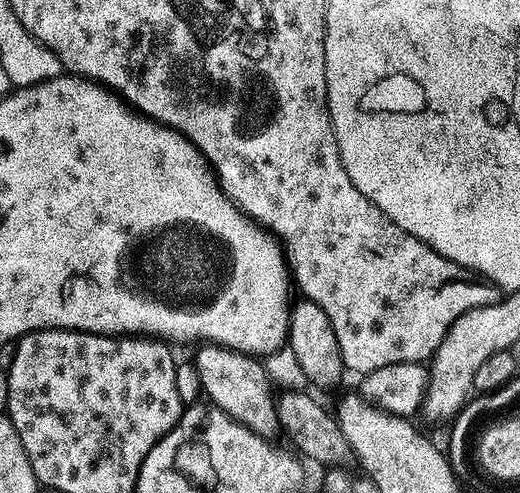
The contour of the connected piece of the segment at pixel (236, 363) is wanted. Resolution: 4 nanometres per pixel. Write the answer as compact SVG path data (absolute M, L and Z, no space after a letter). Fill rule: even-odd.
M204 344L193 359L200 388L209 395L218 410L226 412L232 419L245 424L259 435L274 436L278 432L279 418L276 415L276 398L272 382L264 364L256 357L219 344Z

